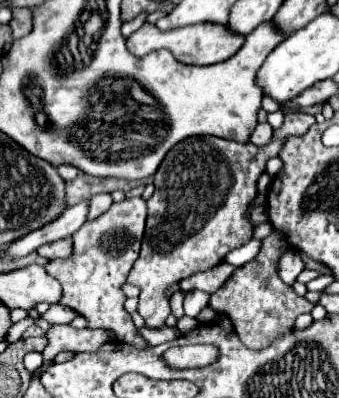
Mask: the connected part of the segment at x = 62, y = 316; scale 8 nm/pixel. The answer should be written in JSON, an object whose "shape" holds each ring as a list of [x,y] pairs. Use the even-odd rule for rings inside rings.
{"shape":[[[52,304],[48,312],[44,312],[40,318],[50,324],[70,324],[76,318],[76,312],[68,310],[68,306],[64,304]]]}

